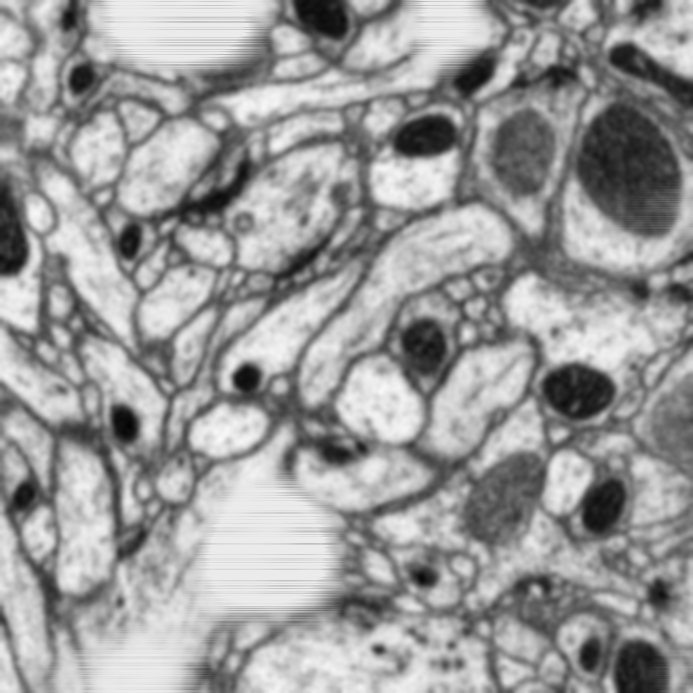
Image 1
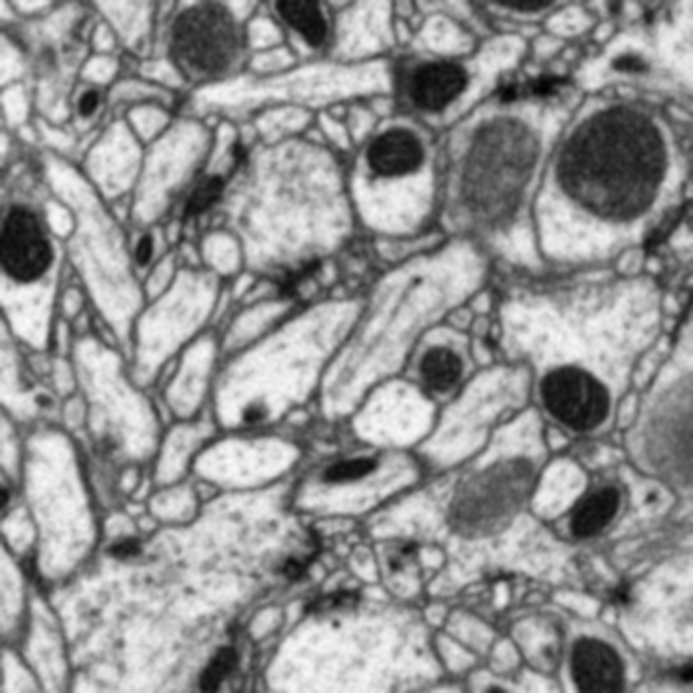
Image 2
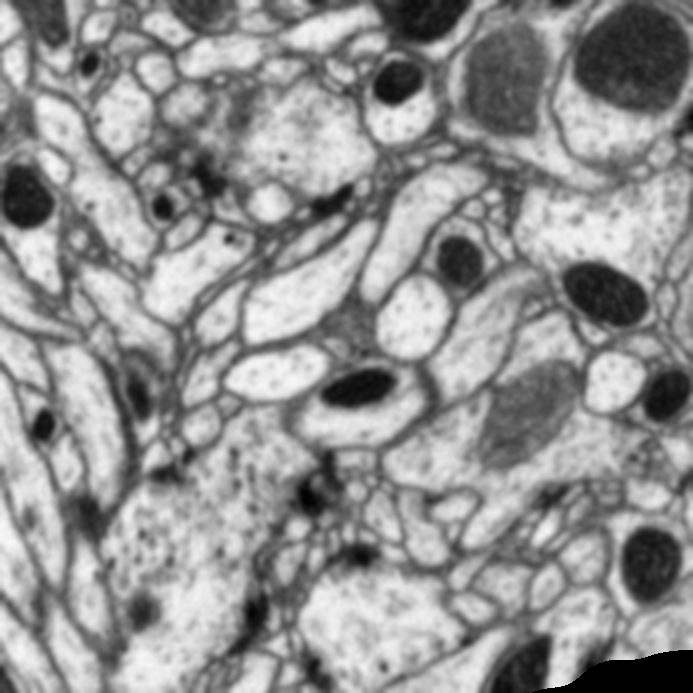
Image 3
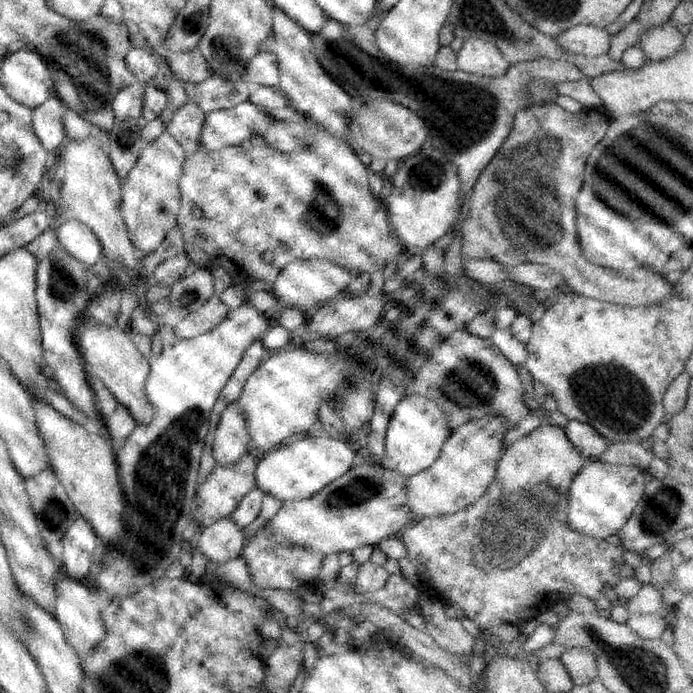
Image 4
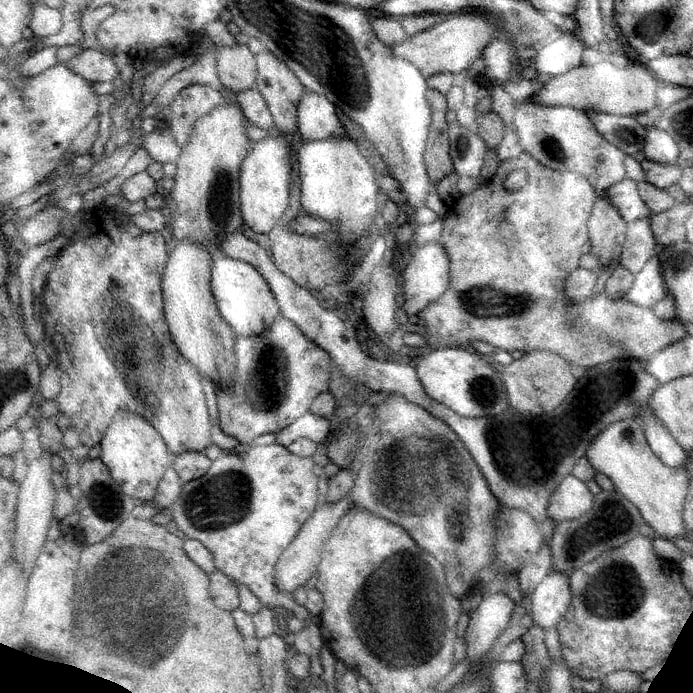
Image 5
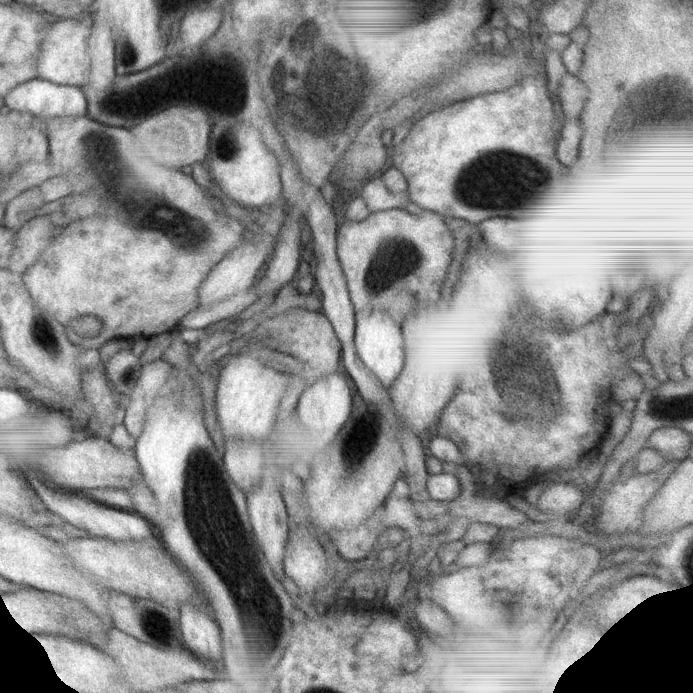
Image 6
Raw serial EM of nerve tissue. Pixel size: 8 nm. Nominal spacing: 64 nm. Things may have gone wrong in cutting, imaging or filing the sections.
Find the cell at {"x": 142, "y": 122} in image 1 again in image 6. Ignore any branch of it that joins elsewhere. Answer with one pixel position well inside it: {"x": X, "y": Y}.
{"x": 0, "y": 248}

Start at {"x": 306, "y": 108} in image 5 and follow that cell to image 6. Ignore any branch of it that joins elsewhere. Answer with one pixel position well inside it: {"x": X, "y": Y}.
{"x": 244, "y": 461}

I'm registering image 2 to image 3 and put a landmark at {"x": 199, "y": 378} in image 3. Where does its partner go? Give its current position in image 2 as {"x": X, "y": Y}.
{"x": 170, "y": 460}

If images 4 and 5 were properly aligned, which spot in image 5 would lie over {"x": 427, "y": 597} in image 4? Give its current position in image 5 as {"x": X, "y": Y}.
{"x": 95, "y": 222}

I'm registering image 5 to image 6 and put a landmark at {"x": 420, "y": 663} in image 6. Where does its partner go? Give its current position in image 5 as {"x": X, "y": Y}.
{"x": 83, "y": 20}

